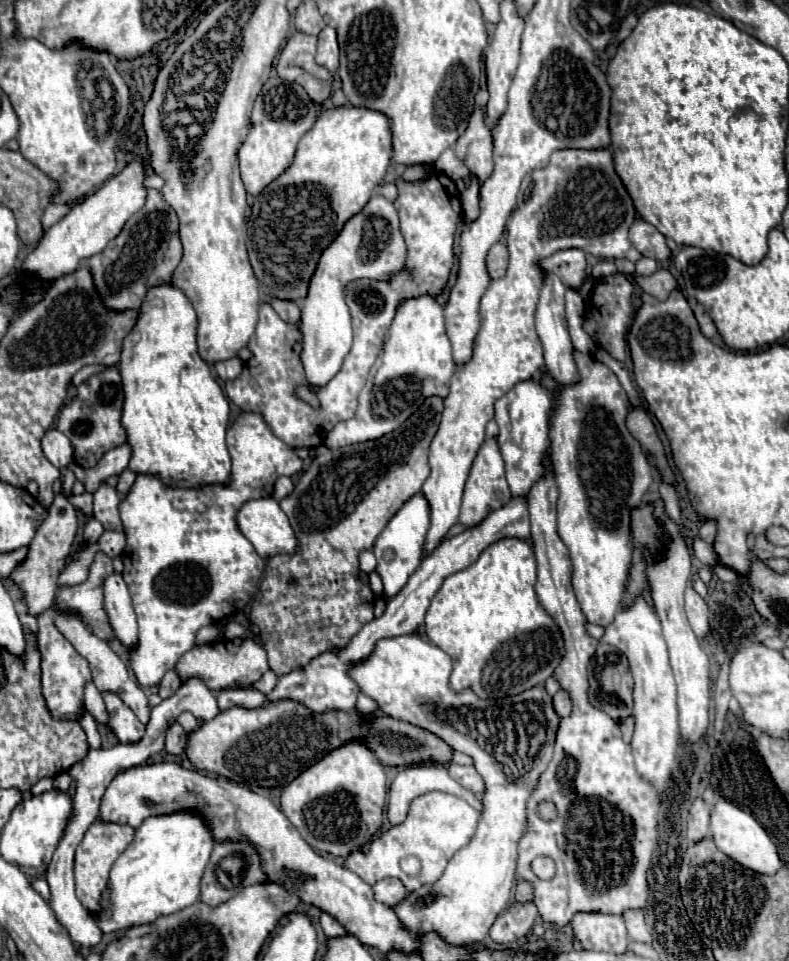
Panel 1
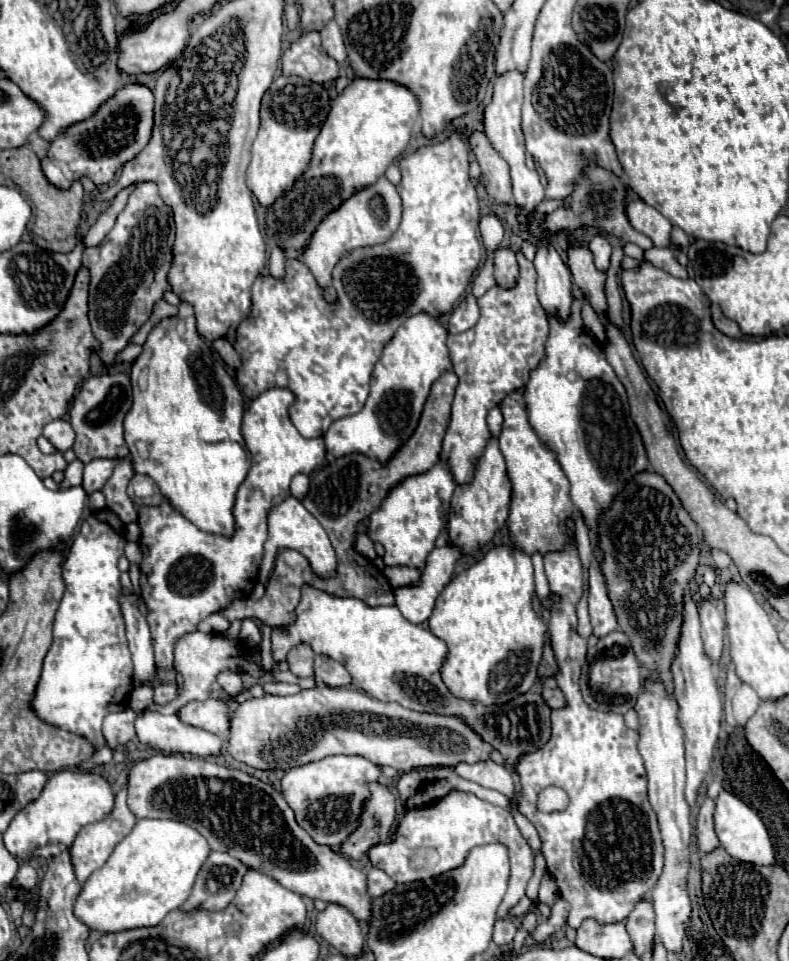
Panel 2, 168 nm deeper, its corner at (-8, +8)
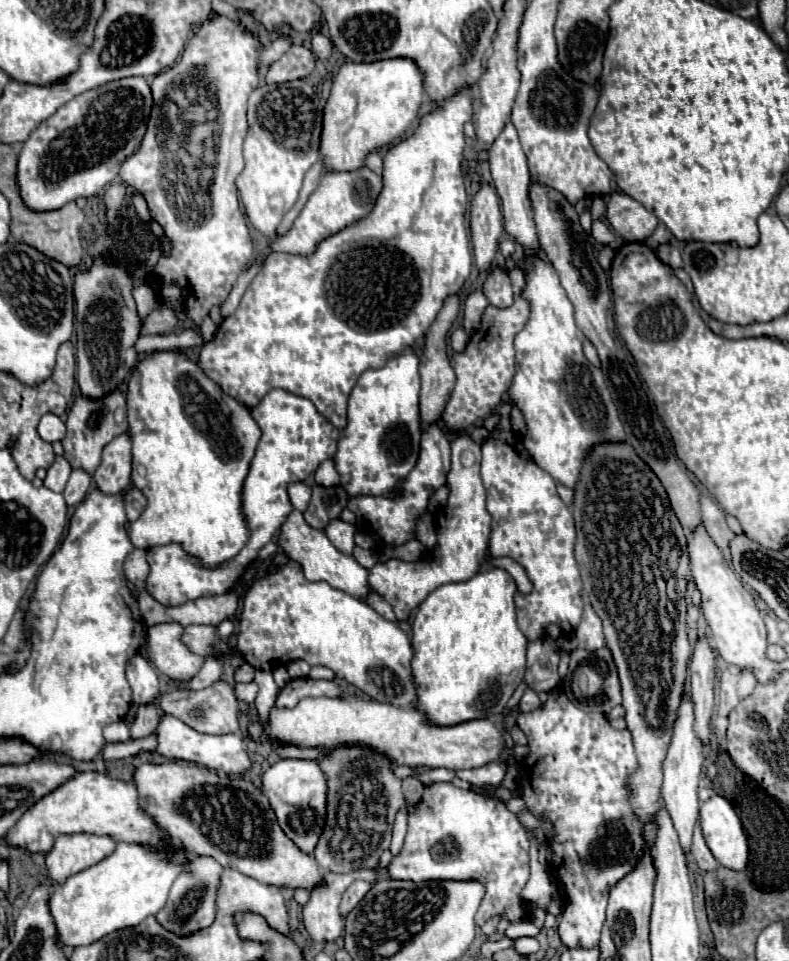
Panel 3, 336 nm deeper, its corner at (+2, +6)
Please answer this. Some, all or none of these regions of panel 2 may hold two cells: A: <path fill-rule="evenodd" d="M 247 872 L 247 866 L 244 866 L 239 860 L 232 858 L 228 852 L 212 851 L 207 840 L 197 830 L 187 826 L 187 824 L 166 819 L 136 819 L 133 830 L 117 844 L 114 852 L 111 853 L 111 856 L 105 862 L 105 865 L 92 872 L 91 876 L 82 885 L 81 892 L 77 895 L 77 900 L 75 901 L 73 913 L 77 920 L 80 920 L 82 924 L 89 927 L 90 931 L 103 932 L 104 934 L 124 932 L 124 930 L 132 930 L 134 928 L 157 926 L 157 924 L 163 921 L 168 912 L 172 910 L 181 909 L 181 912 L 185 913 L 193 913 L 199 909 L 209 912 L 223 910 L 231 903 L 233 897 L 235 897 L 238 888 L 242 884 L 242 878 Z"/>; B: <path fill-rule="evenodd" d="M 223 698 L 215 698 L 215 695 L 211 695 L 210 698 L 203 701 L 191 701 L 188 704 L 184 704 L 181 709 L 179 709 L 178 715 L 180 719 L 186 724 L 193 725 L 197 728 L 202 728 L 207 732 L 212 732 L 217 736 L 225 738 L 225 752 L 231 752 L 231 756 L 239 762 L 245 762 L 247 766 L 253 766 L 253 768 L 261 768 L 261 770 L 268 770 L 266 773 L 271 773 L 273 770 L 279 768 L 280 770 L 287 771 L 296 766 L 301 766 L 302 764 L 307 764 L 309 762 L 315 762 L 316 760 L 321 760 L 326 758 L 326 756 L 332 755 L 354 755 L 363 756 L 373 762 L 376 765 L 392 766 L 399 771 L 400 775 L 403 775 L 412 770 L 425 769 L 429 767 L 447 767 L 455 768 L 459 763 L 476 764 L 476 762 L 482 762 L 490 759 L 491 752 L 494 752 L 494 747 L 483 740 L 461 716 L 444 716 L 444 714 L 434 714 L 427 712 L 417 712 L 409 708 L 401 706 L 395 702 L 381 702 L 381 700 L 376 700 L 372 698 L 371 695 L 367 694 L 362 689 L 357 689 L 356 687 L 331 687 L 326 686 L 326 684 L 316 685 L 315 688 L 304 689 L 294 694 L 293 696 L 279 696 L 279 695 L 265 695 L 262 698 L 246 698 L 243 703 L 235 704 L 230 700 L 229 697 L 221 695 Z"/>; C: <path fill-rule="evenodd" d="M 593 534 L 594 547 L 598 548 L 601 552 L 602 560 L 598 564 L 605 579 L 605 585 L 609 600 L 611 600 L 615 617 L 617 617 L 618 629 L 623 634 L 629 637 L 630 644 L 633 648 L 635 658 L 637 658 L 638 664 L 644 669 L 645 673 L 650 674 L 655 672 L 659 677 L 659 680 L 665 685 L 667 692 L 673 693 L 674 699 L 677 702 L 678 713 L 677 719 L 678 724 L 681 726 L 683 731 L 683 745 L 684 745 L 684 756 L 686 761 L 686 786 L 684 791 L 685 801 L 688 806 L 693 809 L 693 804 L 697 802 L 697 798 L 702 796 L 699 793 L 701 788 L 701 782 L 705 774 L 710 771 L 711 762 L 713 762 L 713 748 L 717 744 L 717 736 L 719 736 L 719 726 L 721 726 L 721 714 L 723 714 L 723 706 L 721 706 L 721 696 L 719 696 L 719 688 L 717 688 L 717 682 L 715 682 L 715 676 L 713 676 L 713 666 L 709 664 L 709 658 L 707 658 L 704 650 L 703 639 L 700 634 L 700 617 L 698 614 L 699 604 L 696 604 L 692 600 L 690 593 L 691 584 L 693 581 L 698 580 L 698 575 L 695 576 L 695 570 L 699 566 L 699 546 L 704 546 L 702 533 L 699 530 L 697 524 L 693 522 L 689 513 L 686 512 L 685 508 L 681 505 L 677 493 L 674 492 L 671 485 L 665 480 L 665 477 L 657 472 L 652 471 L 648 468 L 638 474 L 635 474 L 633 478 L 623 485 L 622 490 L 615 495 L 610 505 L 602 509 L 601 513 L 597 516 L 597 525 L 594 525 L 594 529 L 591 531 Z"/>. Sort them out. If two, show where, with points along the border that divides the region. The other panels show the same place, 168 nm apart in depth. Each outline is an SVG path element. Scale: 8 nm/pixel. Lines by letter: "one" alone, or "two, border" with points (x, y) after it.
A: two, border (212, 851), (206, 856), (198, 869), (189, 894), (179, 906), (180, 908)
B: two, border (235, 706), (231, 714), (229, 731), (226, 738)
C: two, border (689, 592), (684, 599), (683, 623), (676, 655), (671, 665), (672, 692)

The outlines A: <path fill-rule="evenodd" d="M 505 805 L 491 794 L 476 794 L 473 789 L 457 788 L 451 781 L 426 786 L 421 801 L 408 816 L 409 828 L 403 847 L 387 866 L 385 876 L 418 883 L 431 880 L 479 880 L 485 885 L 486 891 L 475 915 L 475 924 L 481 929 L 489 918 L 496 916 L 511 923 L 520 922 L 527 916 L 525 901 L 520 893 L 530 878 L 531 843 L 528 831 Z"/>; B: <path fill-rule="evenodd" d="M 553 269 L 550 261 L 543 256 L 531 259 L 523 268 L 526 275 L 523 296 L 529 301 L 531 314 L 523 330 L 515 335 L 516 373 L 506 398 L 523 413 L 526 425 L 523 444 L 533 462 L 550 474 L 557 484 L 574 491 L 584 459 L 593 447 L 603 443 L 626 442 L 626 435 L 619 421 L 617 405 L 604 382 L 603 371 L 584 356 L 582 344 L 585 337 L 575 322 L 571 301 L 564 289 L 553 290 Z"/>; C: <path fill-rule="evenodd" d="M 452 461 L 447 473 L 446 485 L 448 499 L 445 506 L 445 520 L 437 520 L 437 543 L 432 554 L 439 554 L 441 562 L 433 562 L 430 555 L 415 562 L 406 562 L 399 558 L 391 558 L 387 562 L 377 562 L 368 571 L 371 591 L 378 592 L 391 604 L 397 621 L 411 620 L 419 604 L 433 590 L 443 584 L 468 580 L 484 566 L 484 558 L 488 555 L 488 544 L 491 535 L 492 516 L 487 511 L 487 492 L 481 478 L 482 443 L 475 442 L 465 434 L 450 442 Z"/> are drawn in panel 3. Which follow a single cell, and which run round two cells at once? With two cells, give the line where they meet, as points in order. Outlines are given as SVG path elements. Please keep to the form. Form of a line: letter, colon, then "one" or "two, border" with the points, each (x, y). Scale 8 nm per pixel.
A: one
B: one
C: one

